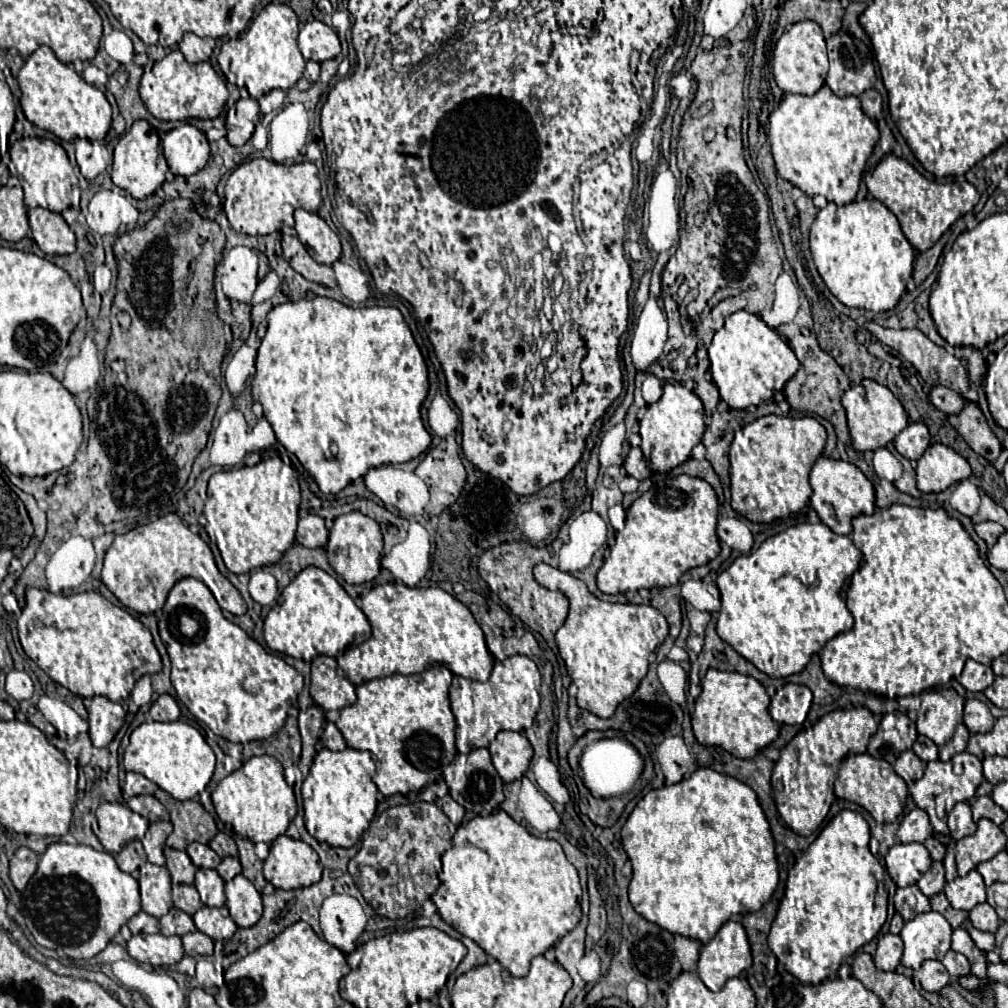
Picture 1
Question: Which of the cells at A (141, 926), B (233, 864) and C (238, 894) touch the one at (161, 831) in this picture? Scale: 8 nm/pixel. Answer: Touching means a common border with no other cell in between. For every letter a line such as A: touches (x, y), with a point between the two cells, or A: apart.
A: apart
B: apart
C: apart

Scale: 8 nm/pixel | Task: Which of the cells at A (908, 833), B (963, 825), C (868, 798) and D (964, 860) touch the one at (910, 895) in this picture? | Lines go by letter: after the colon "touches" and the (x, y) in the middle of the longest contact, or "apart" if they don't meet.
A: apart
B: apart
C: apart
D: apart

